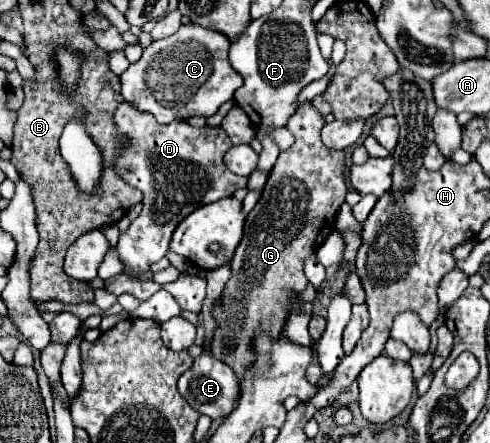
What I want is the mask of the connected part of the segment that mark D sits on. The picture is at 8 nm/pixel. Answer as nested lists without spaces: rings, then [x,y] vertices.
[[[122,103],[114,113],[114,125],[122,139],[122,149],[114,161],[114,169],[124,183],[142,191],[142,213],[130,223],[128,231],[120,233],[116,245],[128,273],[146,275],[150,265],[160,261],[178,223],[202,205],[232,197],[236,189],[246,187],[246,177],[230,173],[222,161],[232,141],[222,127],[190,127],[186,121],[160,125],[148,113],[136,113],[132,105]]]

